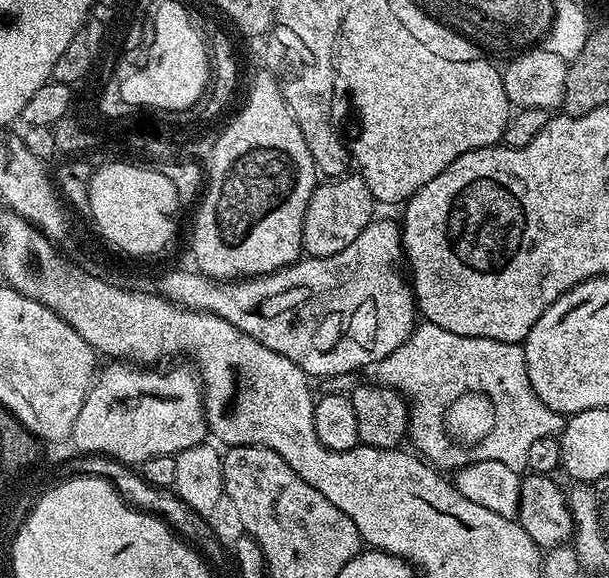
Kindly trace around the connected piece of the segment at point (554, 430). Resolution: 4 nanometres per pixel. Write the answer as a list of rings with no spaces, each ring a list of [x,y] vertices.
[[[422,321],[415,326],[414,332],[406,338],[404,345],[400,345],[400,349],[388,353],[388,357],[384,357],[379,363],[374,364],[372,374],[375,375],[373,378],[381,386],[391,387],[393,391],[398,391],[405,397],[410,409],[409,442],[414,442],[413,450],[421,458],[429,461],[438,469],[447,469],[446,467],[457,469],[467,467],[469,463],[479,463],[479,461],[504,461],[504,465],[508,465],[508,469],[521,472],[526,467],[529,447],[540,437],[561,436],[562,430],[566,427],[567,416],[557,415],[555,411],[548,409],[548,405],[544,405],[544,401],[540,401],[540,397],[536,397],[536,393],[528,381],[528,369],[521,343],[488,341],[484,337],[460,337],[460,333],[448,333],[448,329],[440,329],[440,325]]]

